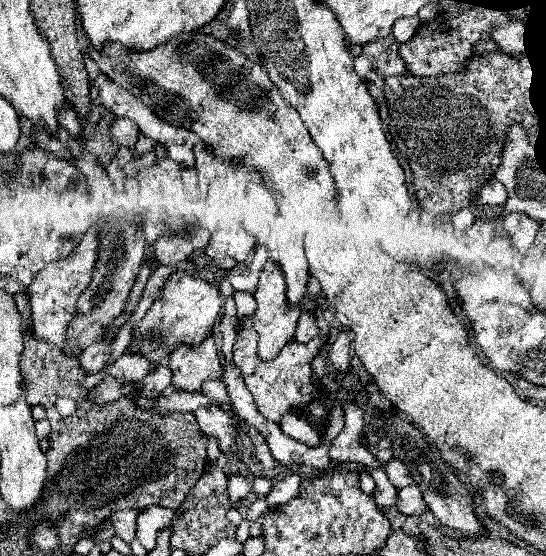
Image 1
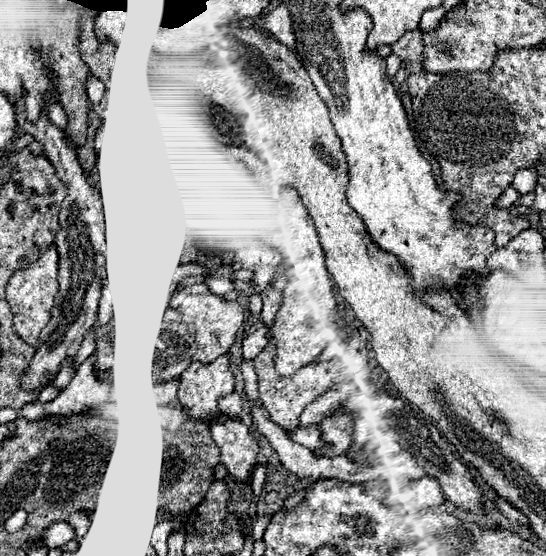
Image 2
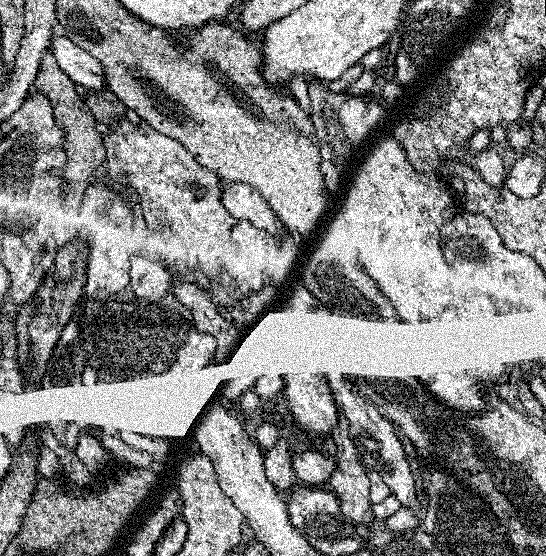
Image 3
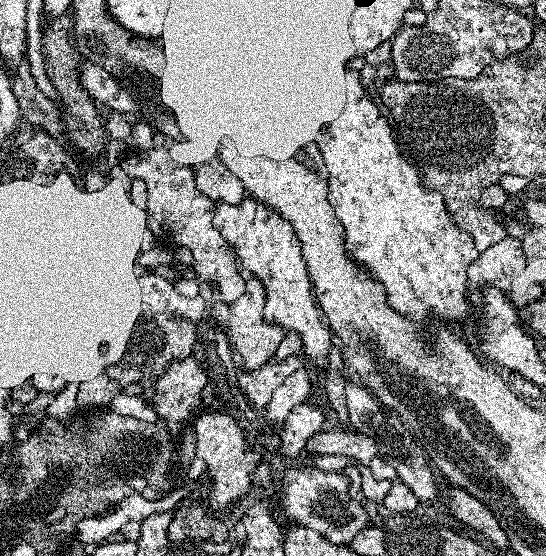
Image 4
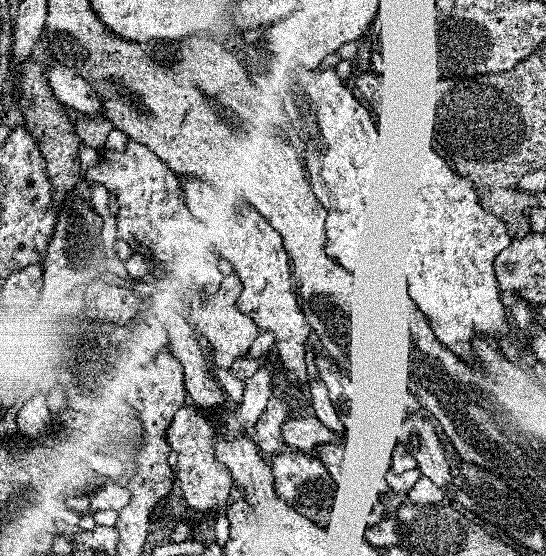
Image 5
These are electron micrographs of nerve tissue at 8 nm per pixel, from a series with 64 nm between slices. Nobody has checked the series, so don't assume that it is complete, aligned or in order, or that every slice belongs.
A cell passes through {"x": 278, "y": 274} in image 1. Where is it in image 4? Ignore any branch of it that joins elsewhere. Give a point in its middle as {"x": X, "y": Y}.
{"x": 256, "y": 341}

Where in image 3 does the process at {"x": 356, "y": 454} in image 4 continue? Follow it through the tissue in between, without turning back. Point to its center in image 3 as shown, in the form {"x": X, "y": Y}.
{"x": 313, "y": 468}

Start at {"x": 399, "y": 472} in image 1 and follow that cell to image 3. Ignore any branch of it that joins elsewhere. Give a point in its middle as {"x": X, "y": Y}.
{"x": 380, "y": 489}

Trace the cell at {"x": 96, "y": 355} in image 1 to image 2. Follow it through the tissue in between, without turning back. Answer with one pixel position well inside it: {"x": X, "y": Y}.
{"x": 66, "y": 375}

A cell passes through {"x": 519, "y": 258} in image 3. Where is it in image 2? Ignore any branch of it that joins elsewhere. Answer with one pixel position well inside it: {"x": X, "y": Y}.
{"x": 523, "y": 256}

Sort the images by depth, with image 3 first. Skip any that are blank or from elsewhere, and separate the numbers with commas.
3, 5, 4, 2, 1

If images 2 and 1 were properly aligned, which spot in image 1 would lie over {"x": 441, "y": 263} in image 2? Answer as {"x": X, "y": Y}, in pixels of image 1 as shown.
{"x": 432, "y": 269}

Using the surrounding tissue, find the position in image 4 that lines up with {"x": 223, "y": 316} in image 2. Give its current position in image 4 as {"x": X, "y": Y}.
{"x": 191, "y": 304}

